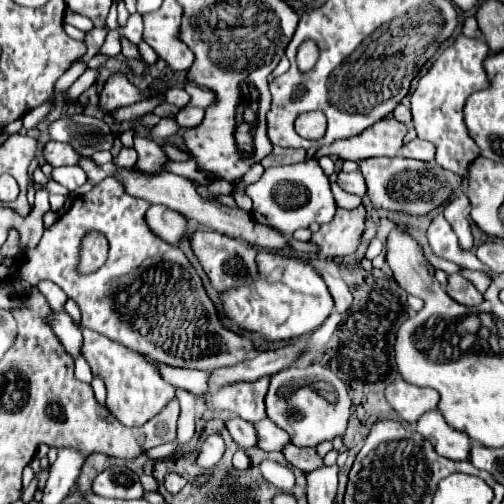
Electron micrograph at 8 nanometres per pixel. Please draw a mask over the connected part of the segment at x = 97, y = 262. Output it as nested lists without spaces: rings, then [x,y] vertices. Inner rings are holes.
[[[89,233],[83,239],[83,247],[81,247],[81,263],[79,263],[79,271],[81,273],[93,273],[97,271],[105,259],[107,259],[107,239],[99,233]]]

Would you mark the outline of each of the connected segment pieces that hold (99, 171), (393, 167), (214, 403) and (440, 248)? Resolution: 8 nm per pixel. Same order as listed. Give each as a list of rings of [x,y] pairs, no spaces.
[[[81,159],[79,167],[87,173],[89,177],[89,187],[81,187],[81,191],[89,191],[93,185],[97,185],[99,181],[103,181],[105,177],[117,177],[125,183],[125,189],[129,195],[133,197],[139,197],[139,199],[147,199],[149,203],[157,203],[157,205],[165,205],[173,211],[179,211],[183,217],[187,219],[193,219],[197,221],[203,229],[215,229],[219,233],[225,233],[229,237],[235,237],[235,239],[243,239],[251,245],[257,245],[257,247],[263,247],[263,249],[285,249],[287,247],[287,241],[285,237],[279,233],[279,231],[273,231],[271,227],[265,227],[261,223],[257,223],[249,213],[241,211],[241,209],[229,209],[225,205],[221,205],[219,201],[209,201],[205,197],[201,197],[197,193],[196,181],[193,179],[187,179],[187,177],[179,177],[179,175],[173,175],[173,173],[159,173],[159,175],[141,175],[133,169],[119,169],[115,167],[113,163],[107,163],[107,165],[95,165],[91,159]]]
[[[373,157],[359,161],[359,169],[367,181],[367,195],[377,207],[409,215],[425,215],[431,209],[437,209],[451,199],[453,191],[459,187],[459,177],[443,167],[437,167],[435,161],[425,163],[405,157]]]
[[[261,377],[257,381],[241,381],[221,387],[217,393],[207,393],[201,401],[207,409],[233,411],[241,419],[249,423],[257,423],[265,419],[265,393],[267,393],[269,377]]]
[[[437,213],[427,229],[427,241],[433,249],[435,255],[443,257],[443,259],[449,259],[461,267],[467,267],[467,269],[479,269],[483,273],[487,273],[491,279],[495,277],[493,273],[489,273],[485,269],[485,263],[481,263],[473,251],[461,251],[461,245],[457,241],[457,235],[453,233],[453,229],[449,227],[449,221],[443,217],[443,213]]]

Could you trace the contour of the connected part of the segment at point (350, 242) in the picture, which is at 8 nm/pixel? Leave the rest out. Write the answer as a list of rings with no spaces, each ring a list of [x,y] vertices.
[[[363,205],[353,211],[339,207],[335,219],[329,225],[321,225],[321,229],[313,233],[311,243],[319,247],[319,253],[323,257],[345,257],[357,251],[363,229],[365,229]]]

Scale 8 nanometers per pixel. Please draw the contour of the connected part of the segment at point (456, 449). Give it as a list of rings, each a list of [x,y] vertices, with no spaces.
[[[435,409],[435,411],[425,413],[415,423],[415,431],[421,433],[425,439],[429,439],[439,455],[443,455],[447,459],[453,459],[453,461],[469,459],[471,439],[465,433],[455,431],[453,427],[449,427],[445,423],[441,411]]]

